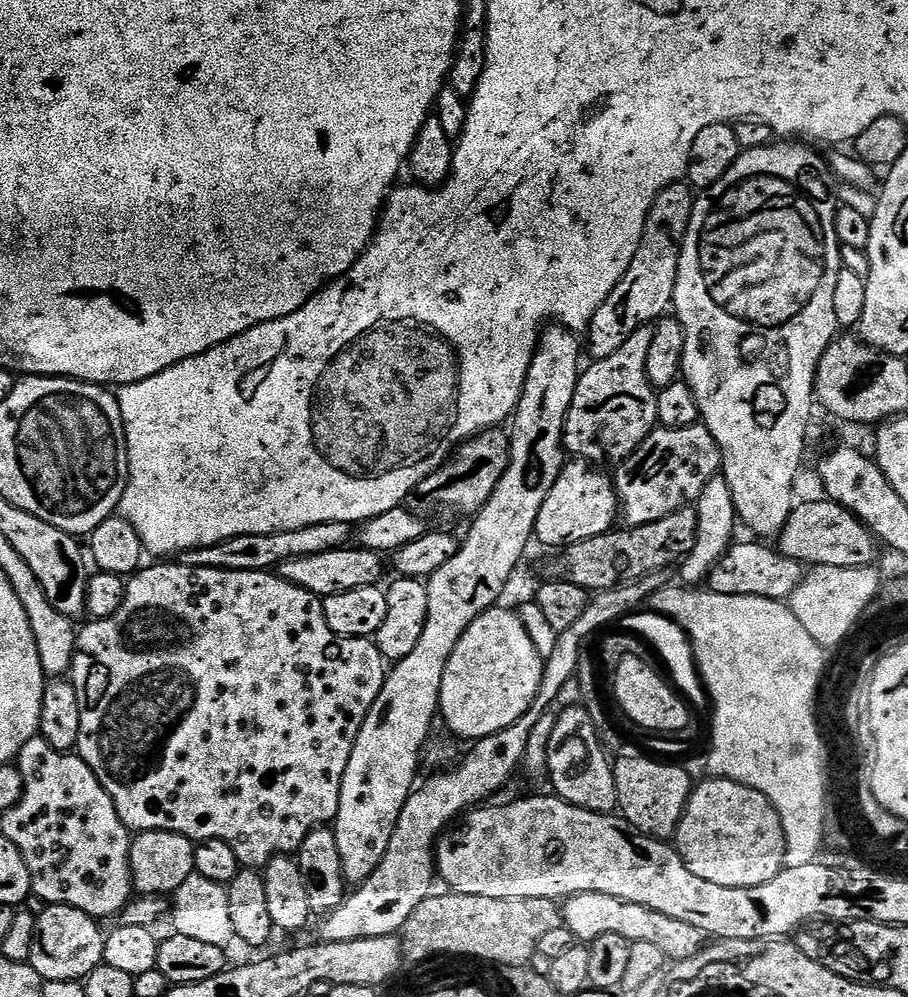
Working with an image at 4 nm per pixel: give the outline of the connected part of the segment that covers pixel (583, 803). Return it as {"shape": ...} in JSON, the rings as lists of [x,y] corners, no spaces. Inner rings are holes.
{"shape":[[[582,706],[563,709],[554,722],[548,746],[547,779],[552,780],[551,791],[579,808],[607,809],[607,804],[616,804],[616,783],[612,770],[610,756],[598,744],[594,723],[586,709]]]}

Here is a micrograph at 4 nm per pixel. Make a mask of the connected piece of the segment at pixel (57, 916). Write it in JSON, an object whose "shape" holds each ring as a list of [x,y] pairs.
{"shape":[[[65,904],[47,905],[36,917],[36,933],[32,943],[32,969],[40,975],[41,981],[79,980],[83,981],[99,964],[104,963],[105,933],[95,919],[82,910]]]}

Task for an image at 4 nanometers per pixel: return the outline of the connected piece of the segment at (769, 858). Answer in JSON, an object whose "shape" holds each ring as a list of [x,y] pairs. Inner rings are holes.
{"shape":[[[707,778],[695,785],[692,797],[676,828],[674,847],[676,852],[686,862],[686,866],[698,878],[706,882],[715,882],[718,886],[734,886],[749,888],[762,886],[762,882],[770,882],[783,870],[786,858],[786,834],[782,830],[782,818],[778,818],[778,810],[758,790],[750,786],[742,786],[738,782]]]}

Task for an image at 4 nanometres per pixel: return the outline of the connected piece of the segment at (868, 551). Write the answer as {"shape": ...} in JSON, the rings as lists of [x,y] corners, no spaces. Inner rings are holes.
{"shape":[[[819,498],[797,503],[778,537],[778,550],[799,564],[818,568],[866,568],[873,563],[878,542],[850,510],[833,500]],[[780,543],[780,544],[779,544]]]}

